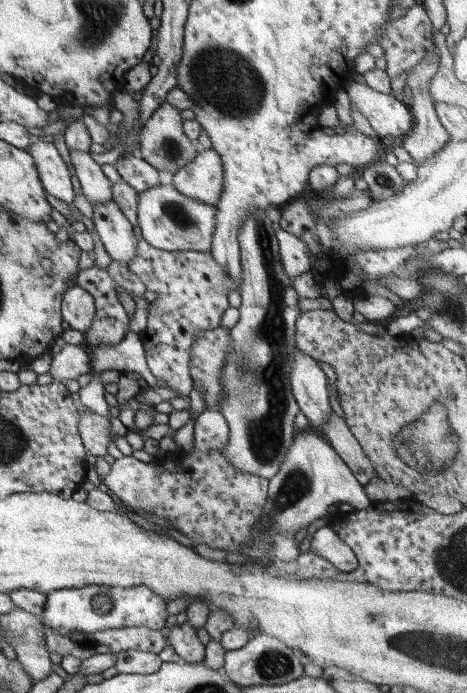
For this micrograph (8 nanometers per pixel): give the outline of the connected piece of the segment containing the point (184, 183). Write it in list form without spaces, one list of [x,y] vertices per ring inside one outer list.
[[[199,148],[197,155],[173,176],[174,188],[202,204],[216,206],[222,194],[224,168],[214,148]]]

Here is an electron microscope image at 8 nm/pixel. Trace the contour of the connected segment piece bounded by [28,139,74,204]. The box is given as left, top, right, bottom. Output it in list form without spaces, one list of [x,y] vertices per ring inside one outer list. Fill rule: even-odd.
[[[33,139],[28,147],[28,152],[34,156],[34,162],[38,166],[39,179],[48,194],[62,202],[73,204],[72,176],[54,143]]]

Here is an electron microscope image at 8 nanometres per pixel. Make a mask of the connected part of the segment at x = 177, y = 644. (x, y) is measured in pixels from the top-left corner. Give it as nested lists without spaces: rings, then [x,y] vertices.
[[[187,622],[176,624],[171,630],[168,639],[176,654],[186,663],[202,663],[205,656],[205,645],[198,638],[197,630],[194,630]]]

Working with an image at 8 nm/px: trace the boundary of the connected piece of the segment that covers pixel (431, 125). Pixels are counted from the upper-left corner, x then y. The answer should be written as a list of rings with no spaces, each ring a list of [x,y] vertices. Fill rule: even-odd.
[[[429,45],[423,60],[412,68],[407,80],[408,104],[413,116],[413,126],[408,135],[403,138],[403,148],[411,155],[415,166],[425,162],[450,141],[448,132],[437,117],[435,102],[429,92],[429,83],[440,68],[440,61],[437,48]]]

